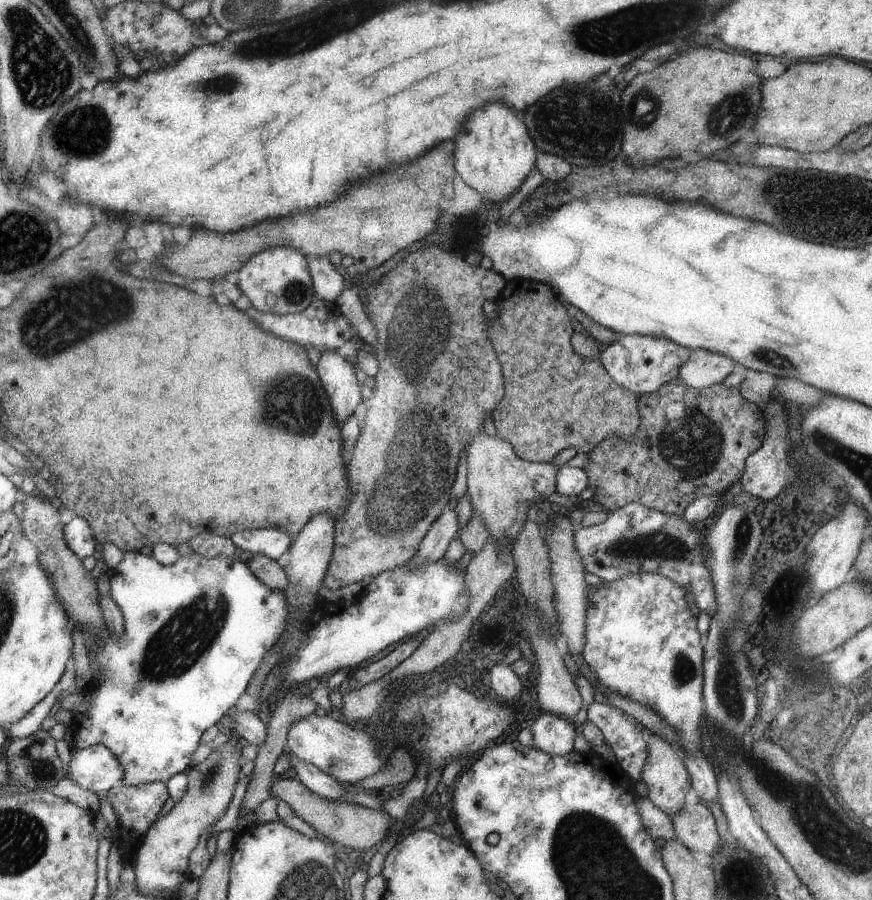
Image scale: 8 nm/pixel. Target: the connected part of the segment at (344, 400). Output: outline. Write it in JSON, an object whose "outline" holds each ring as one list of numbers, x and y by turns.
{"outline":[[323,351,316,363,316,370,329,396,334,418,338,419,338,425,341,426,361,402,353,366,334,351]]}

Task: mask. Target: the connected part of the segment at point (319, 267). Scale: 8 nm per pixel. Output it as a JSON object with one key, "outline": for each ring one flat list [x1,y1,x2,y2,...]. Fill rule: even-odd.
{"outline":[[309,257,310,273,314,282,315,298,335,302,344,289,342,270,334,268,328,257]]}

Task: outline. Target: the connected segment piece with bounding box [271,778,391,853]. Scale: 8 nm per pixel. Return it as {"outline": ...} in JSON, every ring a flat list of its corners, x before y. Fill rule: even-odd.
{"outline":[[276,779,271,786,277,800,286,802,295,815,306,822,327,840,338,844,349,853,369,848,380,842,391,824,391,817,385,811,362,807,355,803,330,801,311,792,305,785,295,779]]}

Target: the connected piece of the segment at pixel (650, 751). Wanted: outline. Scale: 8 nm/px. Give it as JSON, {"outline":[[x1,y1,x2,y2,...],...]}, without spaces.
{"outline":[[641,727,641,731,645,731,647,734,646,755,637,781,645,786,646,797,663,813,670,816,671,813,677,812,684,805,683,796,689,790,688,770,685,770,684,762,679,760,677,752,667,744,666,740,661,740,659,735,651,734,645,728]]}

